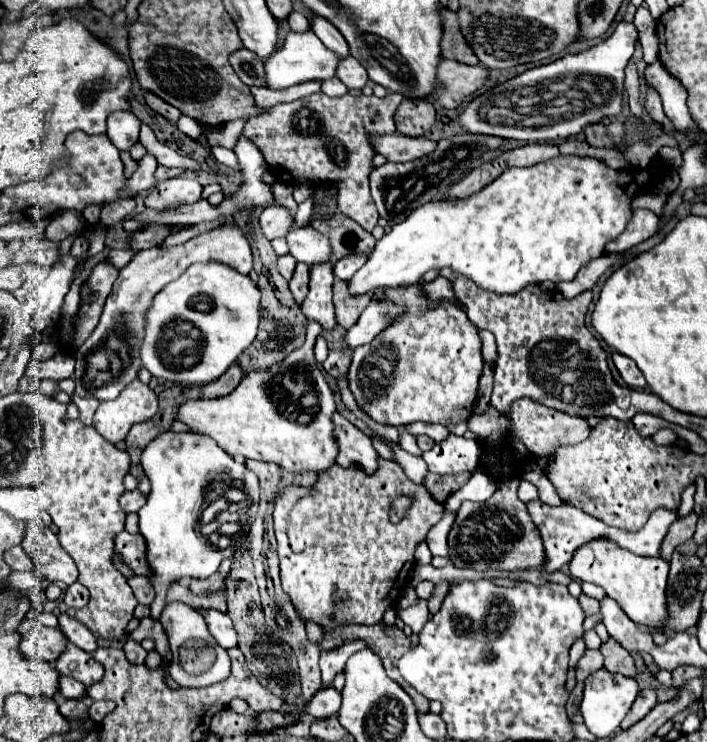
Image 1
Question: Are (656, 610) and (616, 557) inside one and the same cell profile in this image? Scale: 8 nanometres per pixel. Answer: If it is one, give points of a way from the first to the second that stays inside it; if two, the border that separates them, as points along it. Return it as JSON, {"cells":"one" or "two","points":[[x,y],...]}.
{"cells":"one","points":[[656,608]]}

